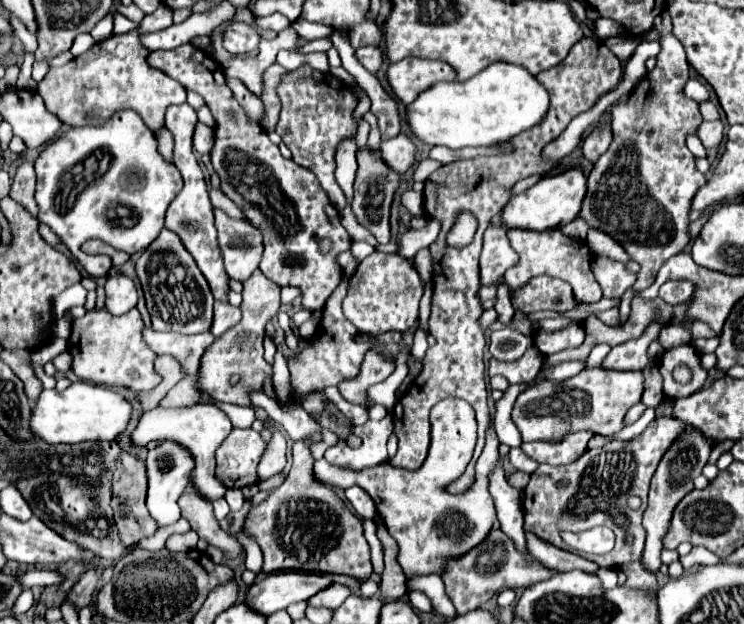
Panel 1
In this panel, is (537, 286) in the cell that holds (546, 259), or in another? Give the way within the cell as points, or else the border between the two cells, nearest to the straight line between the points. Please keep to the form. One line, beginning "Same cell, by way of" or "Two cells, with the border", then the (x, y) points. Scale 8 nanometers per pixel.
Two cells, with the border (514, 288), (525, 285), (532, 277), (555, 277), (569, 283), (572, 286), (575, 298), (582, 303)

